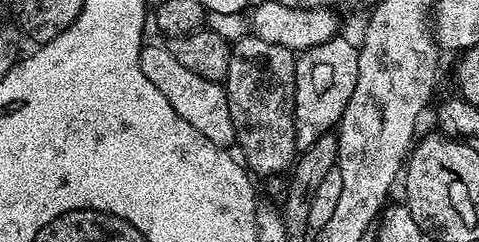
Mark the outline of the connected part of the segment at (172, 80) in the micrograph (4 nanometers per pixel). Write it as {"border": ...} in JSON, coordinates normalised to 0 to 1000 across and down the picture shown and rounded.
{"border":[[[305,178],[296,190],[292,277],[301,293],[301,310],[309,310],[309,326],[317,326],[317,347],[334,360],[334,376],[342,376],[342,409],[351,409],[351,426],[359,426],[367,475],[376,475],[376,492],[401,508],[401,525],[409,525],[409,541],[418,541],[418,558],[443,574],[443,591],[453,599],[486,603],[491,595],[489,529],[484,525],[484,475],[476,459],[470,364],[457,339],[426,326],[418,310],[392,293],[392,277],[367,260],[367,244],[355,223],[355,207],[344,182],[322,182],[330,178]]]}

